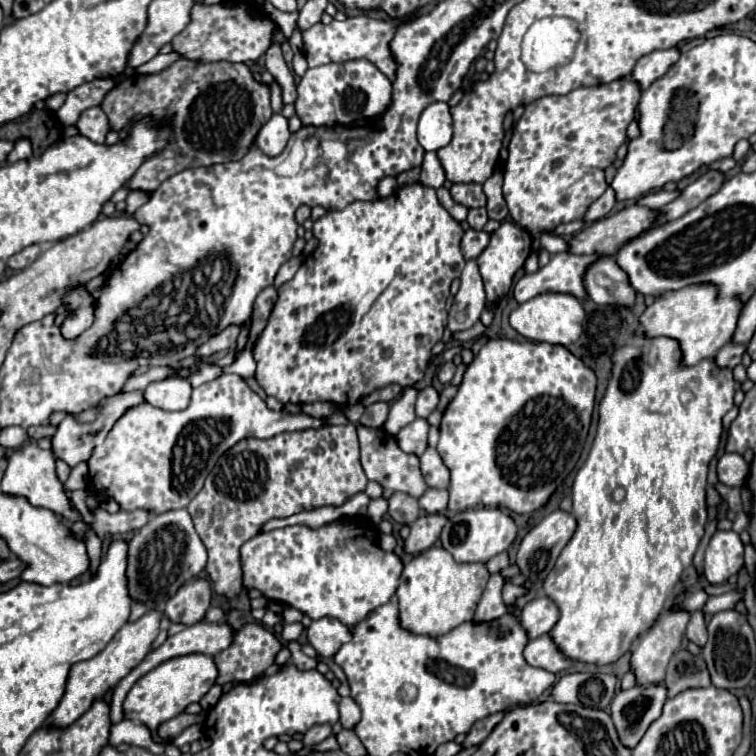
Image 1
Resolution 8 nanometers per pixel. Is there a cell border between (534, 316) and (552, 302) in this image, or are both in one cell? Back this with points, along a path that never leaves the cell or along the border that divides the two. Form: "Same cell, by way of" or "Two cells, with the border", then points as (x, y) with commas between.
Same cell, by way of (541, 310)

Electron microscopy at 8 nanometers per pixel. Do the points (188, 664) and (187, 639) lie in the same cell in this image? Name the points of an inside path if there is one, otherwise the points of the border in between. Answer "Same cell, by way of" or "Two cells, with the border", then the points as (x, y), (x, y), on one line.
Two cells, with the border (137, 682), (141, 677), (149, 673), (151, 669), (155, 669), (155, 667), (169, 659), (193, 653), (213, 656)

